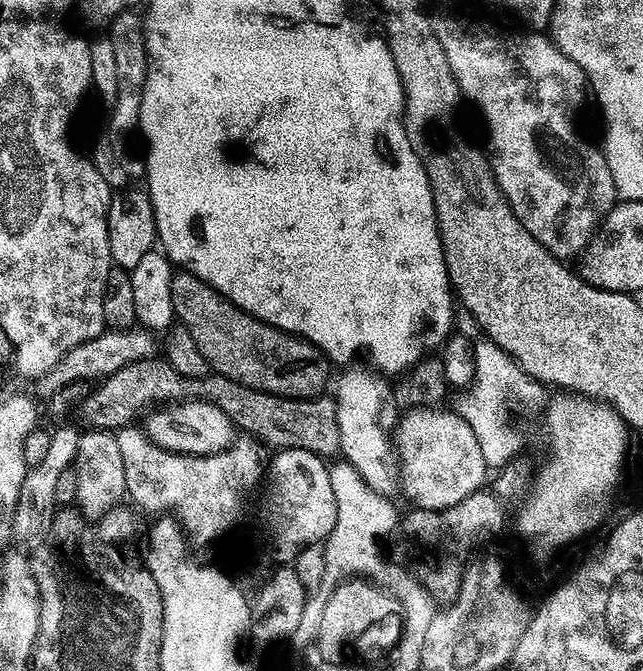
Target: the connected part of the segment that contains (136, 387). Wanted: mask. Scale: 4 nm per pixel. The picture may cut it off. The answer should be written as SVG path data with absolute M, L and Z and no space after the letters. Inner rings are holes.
M153 354L144 360L130 362L122 366L122 370L100 380L93 387L92 393L75 409L74 415L80 419L81 429L112 432L129 427L140 411L143 413L153 406L185 400L204 400L218 406L218 410L222 410L222 414L226 414L226 418L230 418L239 431L240 428L244 431L241 433L255 438L263 445L273 444L273 449L276 450L301 448L317 452L325 458L332 458L340 450L336 401L332 398L324 399L295 400L275 396L262 390L250 390L250 386L242 386L230 378L215 374L202 378L186 378L178 374L178 370L174 370L168 360Z

